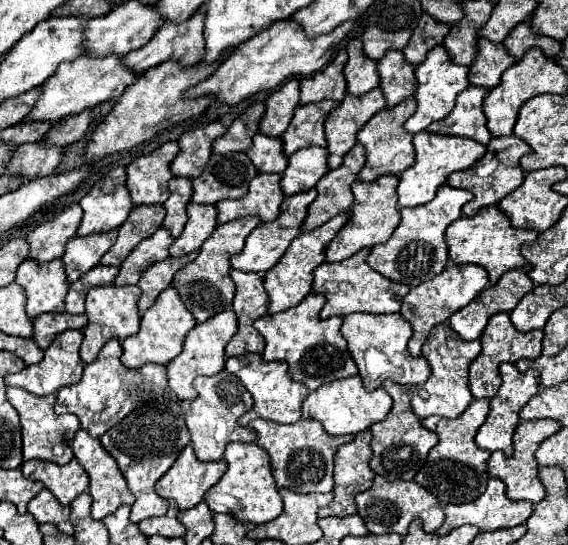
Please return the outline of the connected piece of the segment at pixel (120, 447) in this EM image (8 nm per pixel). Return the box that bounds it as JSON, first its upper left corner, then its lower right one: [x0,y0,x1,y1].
[103,403,191,523]

